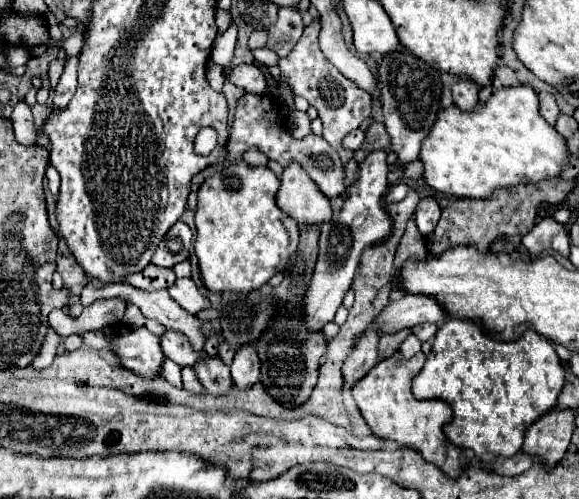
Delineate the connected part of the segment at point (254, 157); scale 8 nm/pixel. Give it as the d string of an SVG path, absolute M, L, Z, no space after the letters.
M250 148L243 156L243 160L252 166L267 166L268 158L256 148Z

